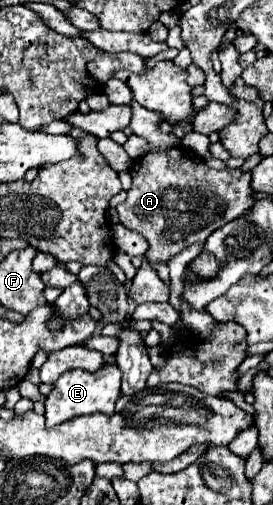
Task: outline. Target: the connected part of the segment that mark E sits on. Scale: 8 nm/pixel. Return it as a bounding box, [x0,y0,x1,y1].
[46,366,120,426]

